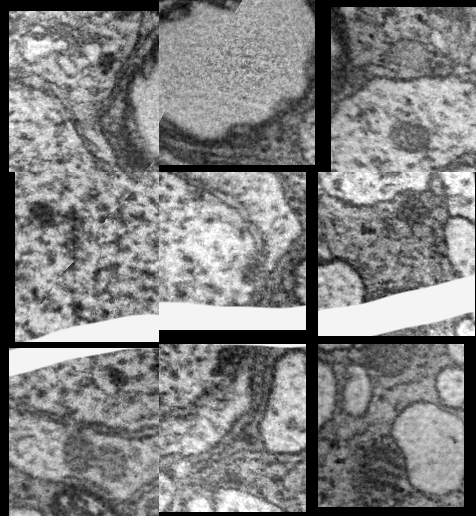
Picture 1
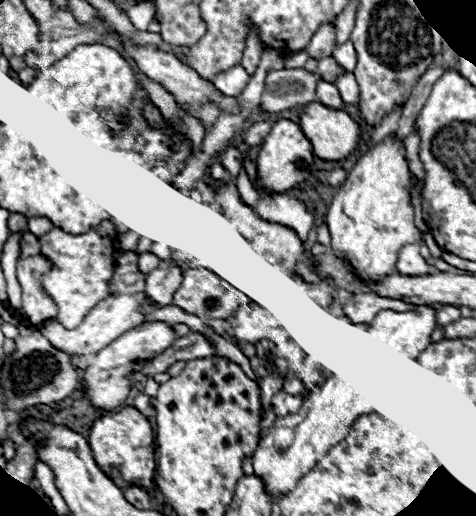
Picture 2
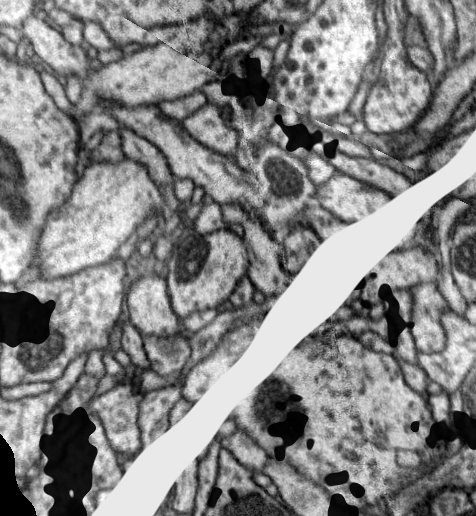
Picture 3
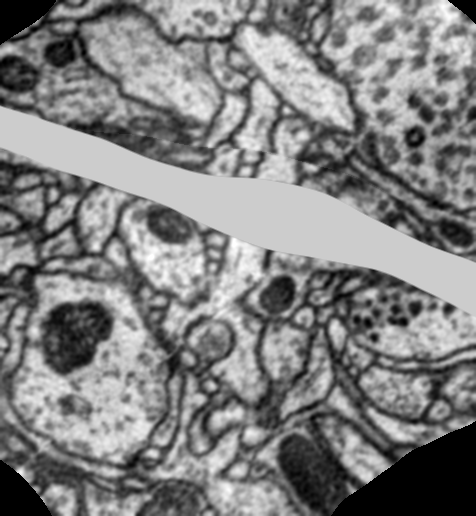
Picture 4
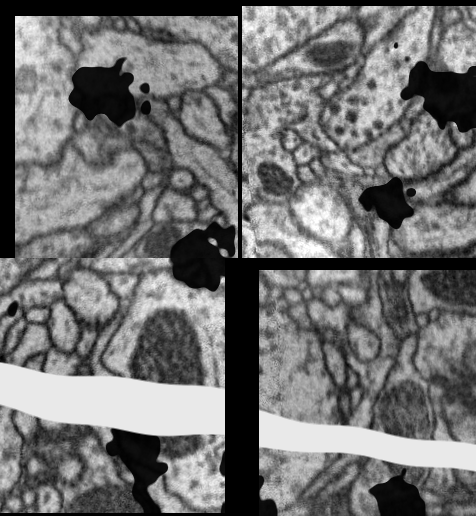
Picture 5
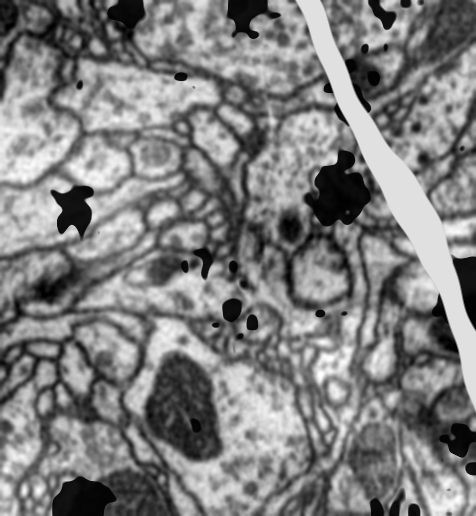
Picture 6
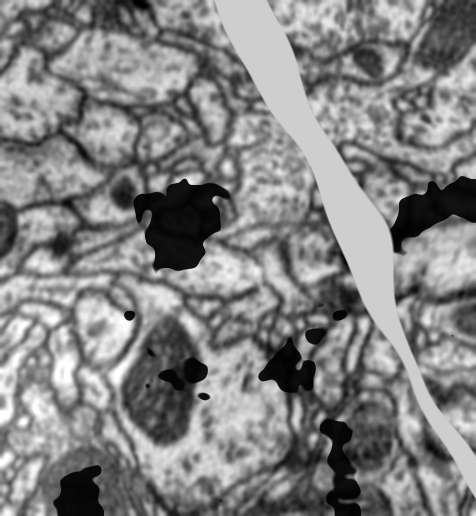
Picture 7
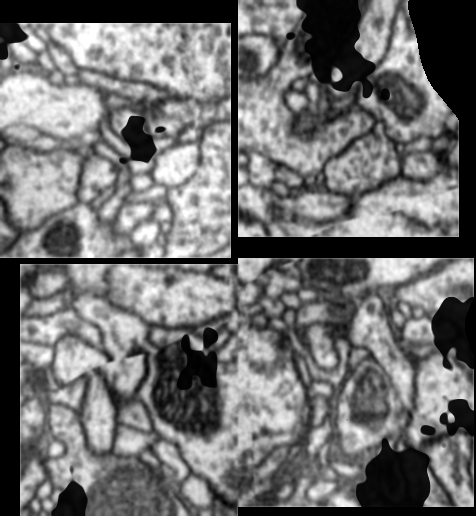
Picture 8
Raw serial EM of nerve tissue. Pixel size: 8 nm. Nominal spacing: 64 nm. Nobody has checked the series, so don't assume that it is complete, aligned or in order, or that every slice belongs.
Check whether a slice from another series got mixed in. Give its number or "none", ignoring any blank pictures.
1

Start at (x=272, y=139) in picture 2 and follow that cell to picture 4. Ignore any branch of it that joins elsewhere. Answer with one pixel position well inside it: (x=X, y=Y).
(x=165, y=244)

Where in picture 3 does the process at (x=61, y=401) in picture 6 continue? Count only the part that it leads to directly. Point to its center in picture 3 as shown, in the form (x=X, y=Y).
(x=156, y=407)

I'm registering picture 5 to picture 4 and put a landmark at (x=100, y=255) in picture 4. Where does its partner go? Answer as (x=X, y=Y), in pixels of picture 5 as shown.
(x=121, y=297)

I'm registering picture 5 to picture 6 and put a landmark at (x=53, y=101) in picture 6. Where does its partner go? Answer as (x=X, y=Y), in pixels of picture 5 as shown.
(x=48, y=68)

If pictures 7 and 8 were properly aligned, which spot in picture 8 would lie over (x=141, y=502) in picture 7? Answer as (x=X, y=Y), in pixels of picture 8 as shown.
(x=196, y=503)

